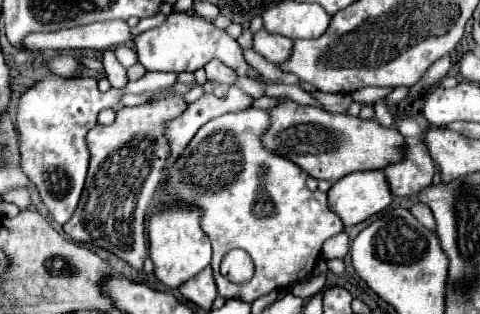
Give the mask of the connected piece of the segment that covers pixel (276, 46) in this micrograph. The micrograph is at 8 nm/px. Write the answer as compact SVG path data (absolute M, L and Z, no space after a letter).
M261 28L253 38L253 50L259 52L263 58L267 58L273 64L285 62L291 54L291 48L293 48L293 40L281 34L267 32L265 28Z

